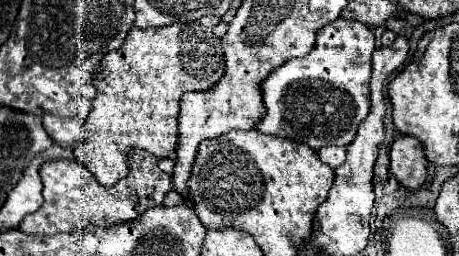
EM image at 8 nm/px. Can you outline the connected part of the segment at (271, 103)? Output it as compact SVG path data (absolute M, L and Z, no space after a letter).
M336 19L322 27L316 35L316 45L306 57L296 57L282 63L270 77L262 81L262 103L264 117L254 125L258 133L286 137L296 143L304 143L314 151L326 145L350 145L358 131L358 125L370 111L370 55L374 53L374 33L370 27L358 21Z

